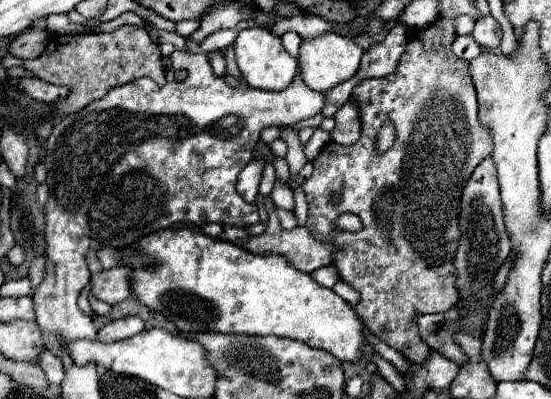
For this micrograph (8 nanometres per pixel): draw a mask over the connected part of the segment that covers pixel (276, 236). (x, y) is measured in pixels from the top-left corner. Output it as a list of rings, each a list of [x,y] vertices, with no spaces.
[[[268,195],[268,213],[270,213],[270,221],[268,221],[266,233],[262,233],[258,237],[250,237],[248,243],[242,243],[244,249],[248,249],[252,253],[258,253],[258,255],[266,255],[266,253],[280,255],[292,267],[296,267],[298,271],[304,271],[304,273],[312,273],[314,269],[320,269],[322,265],[330,265],[332,263],[332,251],[334,251],[332,245],[316,241],[314,235],[308,229],[304,229],[304,227],[296,227],[292,231],[284,231],[280,227],[280,221],[278,221],[278,215],[276,215],[276,205],[274,205],[274,201],[272,201],[270,195]]]

